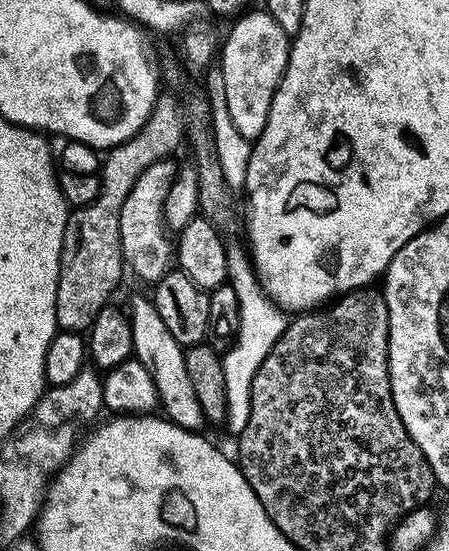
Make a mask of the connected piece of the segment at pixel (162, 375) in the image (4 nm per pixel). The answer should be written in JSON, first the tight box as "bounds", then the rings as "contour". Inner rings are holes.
{"bounds":[129,296,205,432],"contour":[[[143,296],[132,298],[129,319],[135,347],[134,359],[140,360],[145,370],[149,370],[153,386],[157,386],[162,413],[177,426],[188,428],[190,432],[199,432],[205,421],[201,402],[197,402],[197,394],[193,394],[193,382],[189,382],[189,370],[185,370],[185,348],[169,334],[164,319],[148,297],[147,300]]]}

